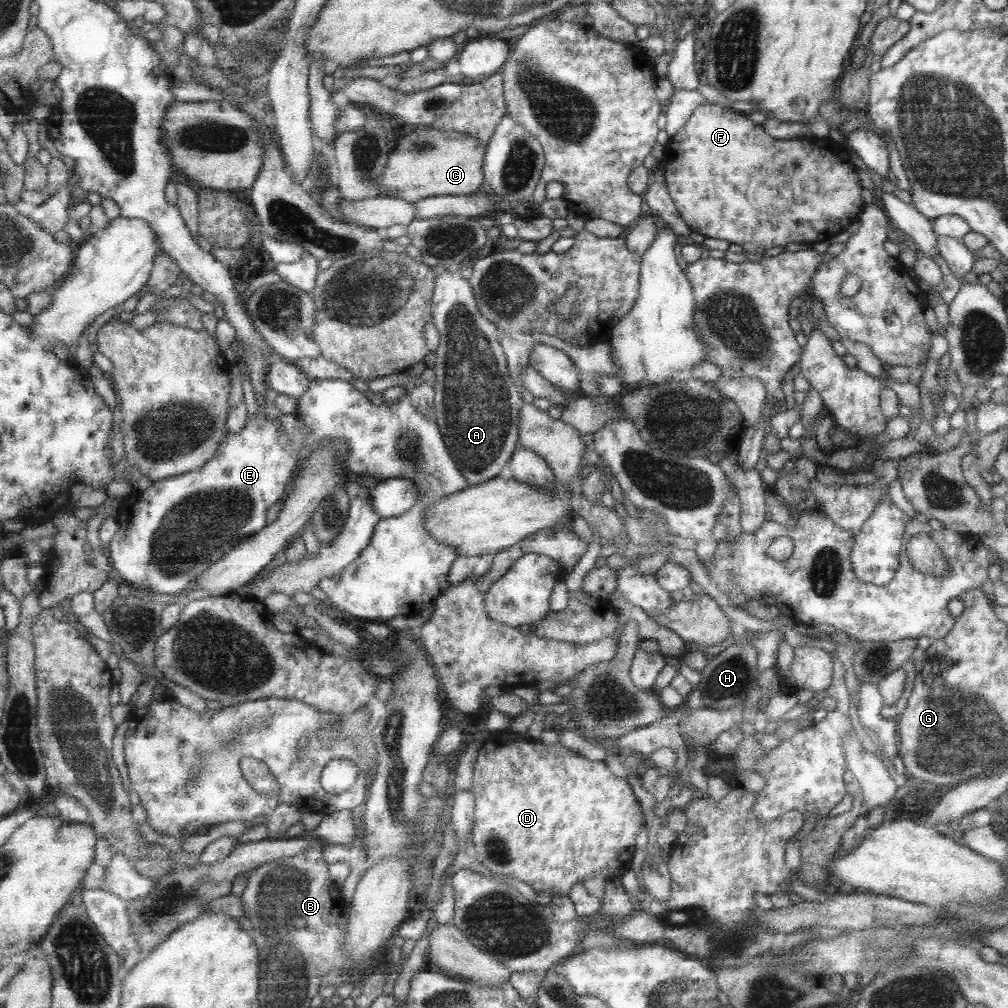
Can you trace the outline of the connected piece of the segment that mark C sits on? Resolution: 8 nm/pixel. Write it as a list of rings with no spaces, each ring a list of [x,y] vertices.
[[[420,127],[399,139],[391,152],[386,172],[378,182],[382,186],[381,196],[397,197],[411,204],[419,200],[437,196],[469,196],[478,191],[484,182],[483,160],[485,145],[474,136],[457,131],[444,131],[430,127]]]

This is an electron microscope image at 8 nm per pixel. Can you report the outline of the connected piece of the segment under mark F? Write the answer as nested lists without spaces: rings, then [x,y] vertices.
[[[705,103],[698,106],[689,115],[684,125],[671,136],[668,136],[666,143],[662,146],[661,170],[664,176],[664,185],[668,196],[671,197],[674,208],[679,218],[687,224],[687,227],[699,235],[706,238],[725,240],[729,244],[740,246],[747,253],[764,254],[767,250],[775,247],[785,248],[787,244],[813,244],[817,247],[825,245],[830,237],[835,237],[845,231],[853,222],[858,219],[858,215],[864,206],[861,201],[861,185],[855,175],[855,167],[848,160],[848,151],[844,150],[840,141],[836,137],[821,139],[820,137],[796,137],[792,139],[777,139],[767,136],[759,124],[747,120],[747,116],[741,112],[736,112],[721,104]]]

